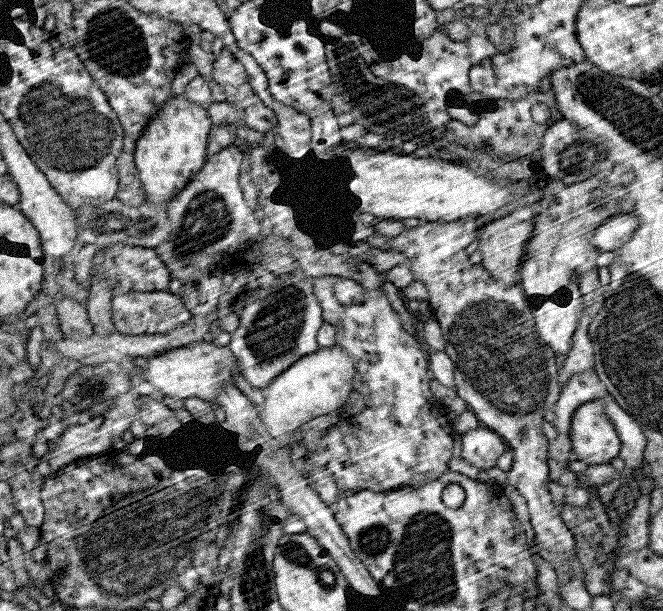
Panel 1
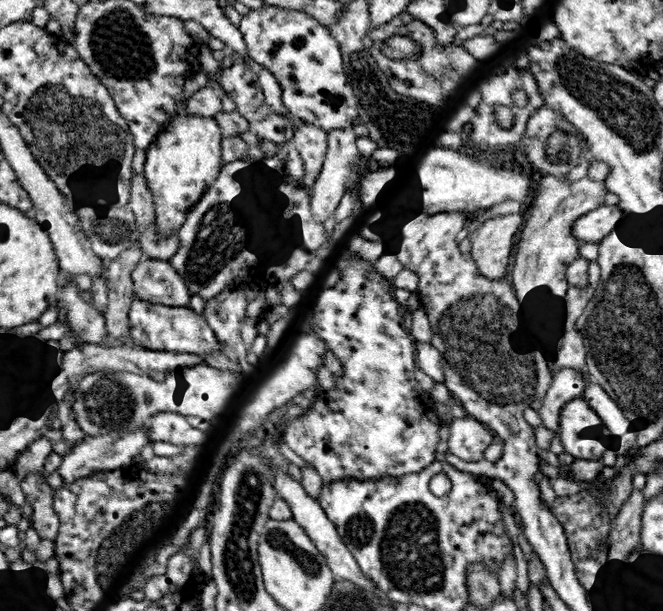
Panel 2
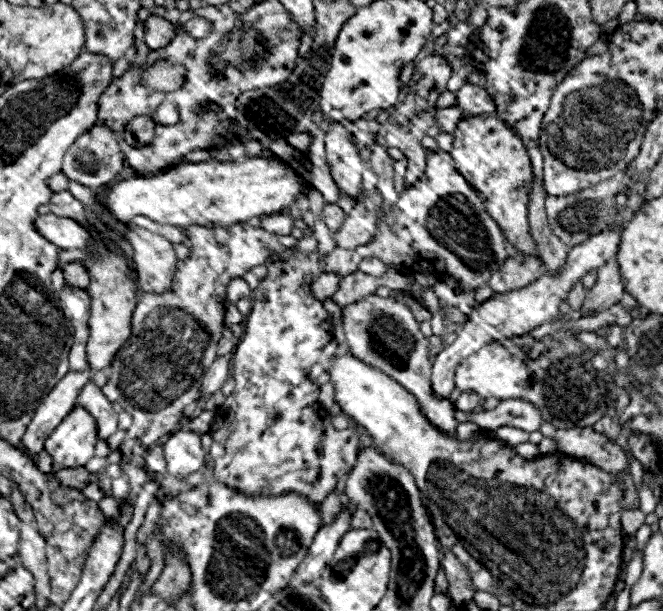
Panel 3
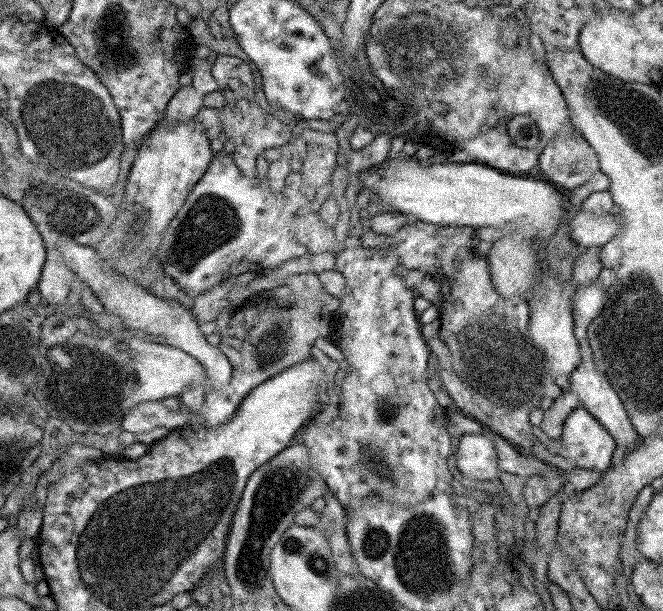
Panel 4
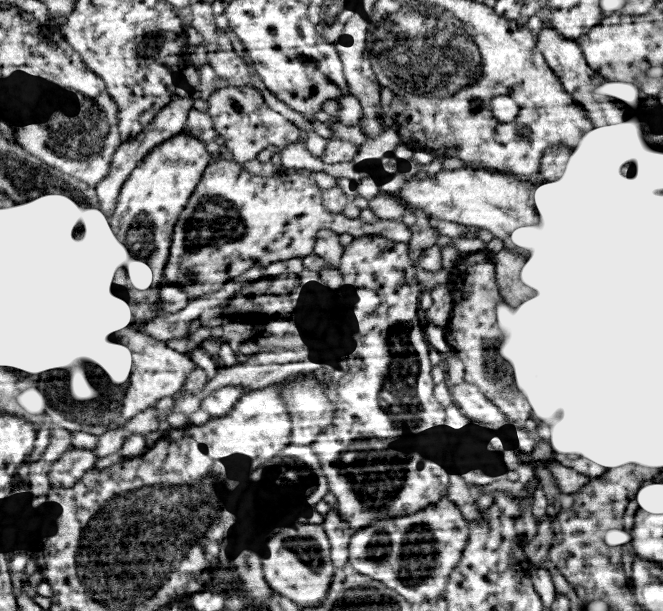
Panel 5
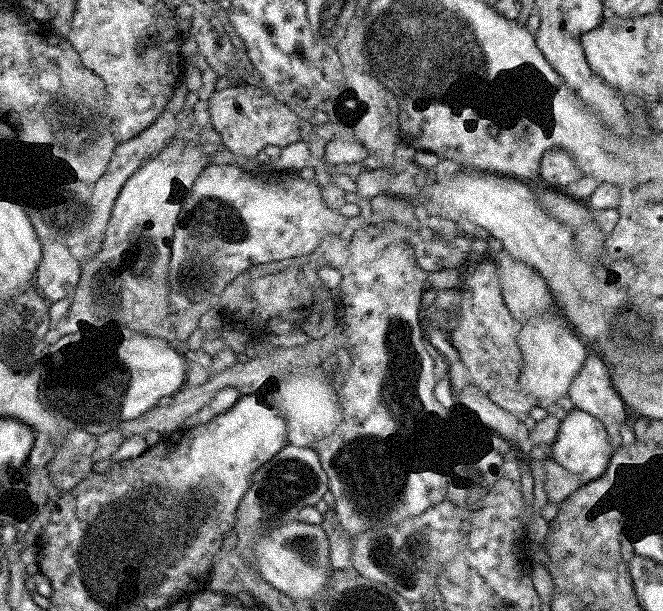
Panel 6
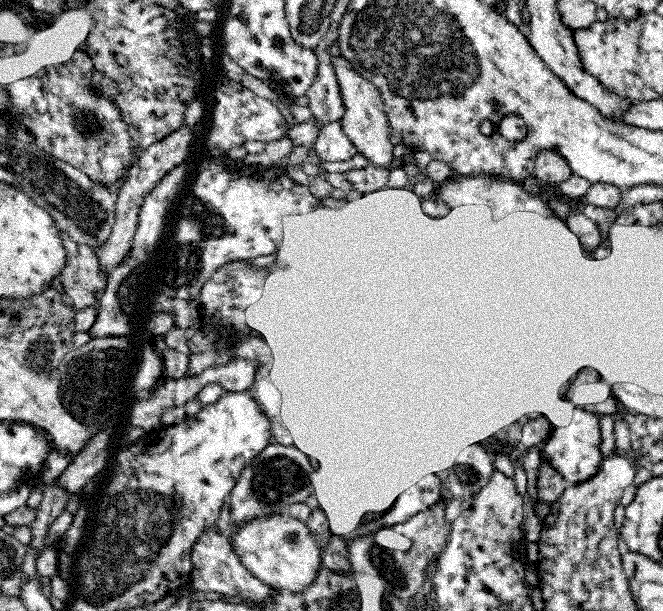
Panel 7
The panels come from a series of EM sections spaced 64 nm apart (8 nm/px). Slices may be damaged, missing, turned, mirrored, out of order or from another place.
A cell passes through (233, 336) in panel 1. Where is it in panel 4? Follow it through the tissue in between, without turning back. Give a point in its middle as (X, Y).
(279, 337)

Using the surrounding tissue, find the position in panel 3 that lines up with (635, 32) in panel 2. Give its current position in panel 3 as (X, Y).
(8, 46)

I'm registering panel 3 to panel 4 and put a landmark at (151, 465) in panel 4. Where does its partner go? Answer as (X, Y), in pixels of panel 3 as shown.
(511, 465)

